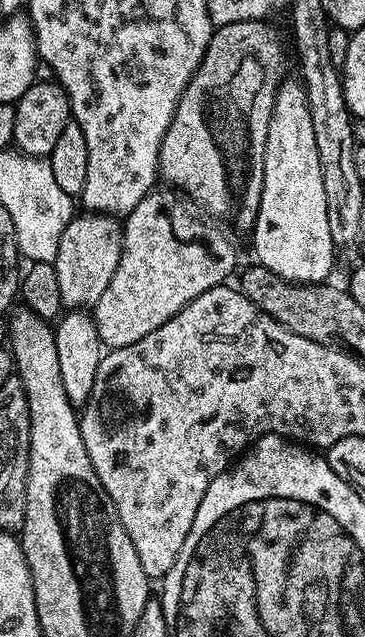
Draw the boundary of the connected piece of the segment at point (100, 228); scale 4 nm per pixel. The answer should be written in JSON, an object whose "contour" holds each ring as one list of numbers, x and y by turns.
{"contour":[[84,214,74,216,60,237,54,265,59,280,62,306,69,311,83,311,97,304,118,267,121,254,121,227,112,216]]}

